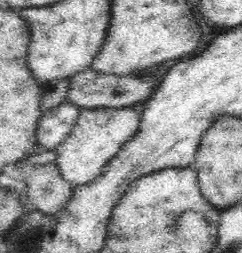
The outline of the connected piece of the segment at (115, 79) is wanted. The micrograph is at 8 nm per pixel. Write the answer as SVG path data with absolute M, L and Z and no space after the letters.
M89 69L70 78L70 88L65 100L75 104L79 109L131 108L139 101L146 101L147 97L155 91L155 85L159 85L159 77L162 77L159 73L147 72L141 75L114 76Z

